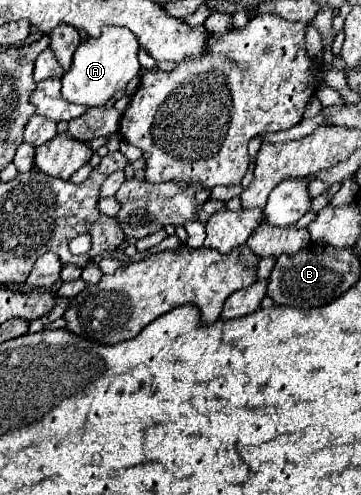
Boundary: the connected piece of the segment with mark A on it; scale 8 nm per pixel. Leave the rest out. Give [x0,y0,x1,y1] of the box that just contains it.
[61,26,139,106]

